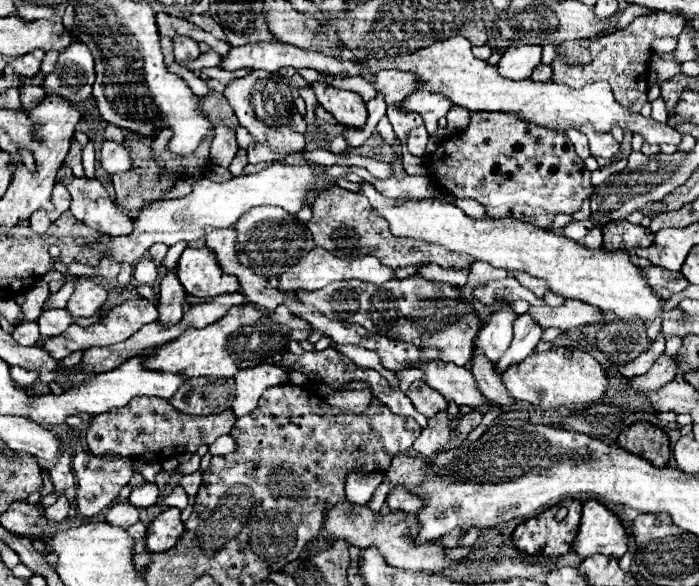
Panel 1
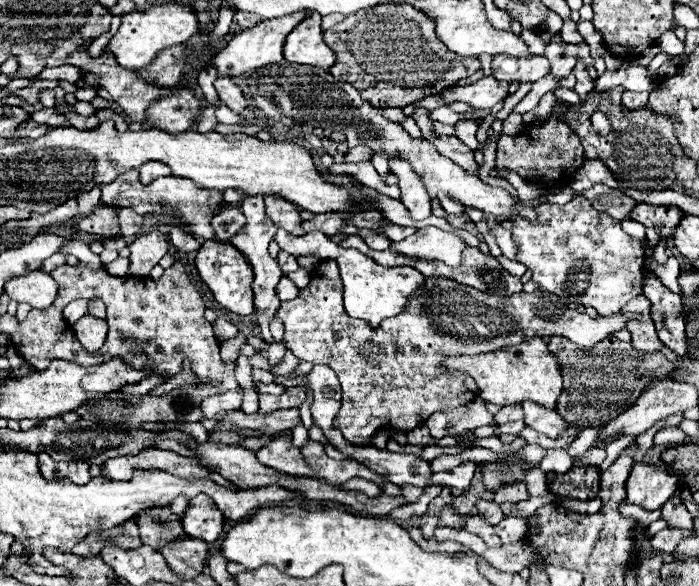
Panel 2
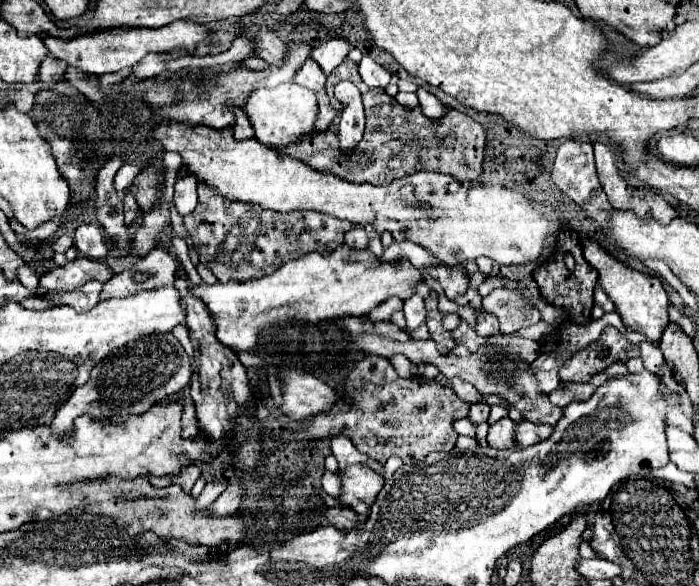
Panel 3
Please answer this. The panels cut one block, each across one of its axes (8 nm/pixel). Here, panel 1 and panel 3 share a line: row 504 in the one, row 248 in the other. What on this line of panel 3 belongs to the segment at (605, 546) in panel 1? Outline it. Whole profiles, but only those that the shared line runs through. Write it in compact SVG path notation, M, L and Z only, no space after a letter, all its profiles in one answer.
M582 234L582 246L584 246L584 258L586 262L598 270L598 282L604 288L604 292L610 296L610 300L616 304L618 314L622 316L624 324L642 332L648 342L656 344L662 338L664 328L670 324L668 320L668 296L666 290L662 288L662 282L656 276L642 274L620 260L616 260L612 254L608 254L598 242Z

